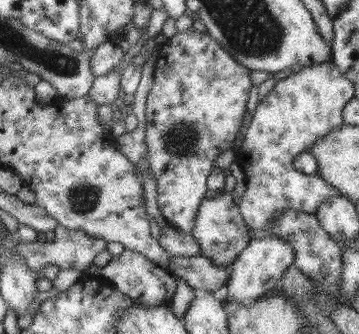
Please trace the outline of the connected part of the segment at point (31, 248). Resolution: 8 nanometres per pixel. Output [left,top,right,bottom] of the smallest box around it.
[17,225,106,275]

